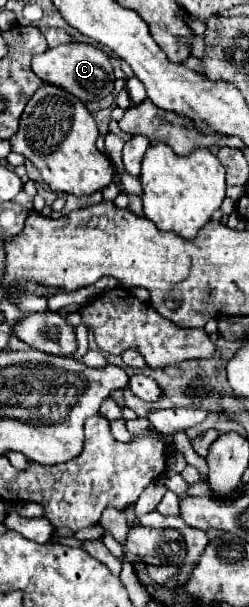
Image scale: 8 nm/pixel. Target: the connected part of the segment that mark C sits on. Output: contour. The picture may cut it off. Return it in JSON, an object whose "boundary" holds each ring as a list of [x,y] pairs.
{"boundary":[[[70,42],[70,44],[56,46],[52,50],[46,50],[44,54],[38,54],[32,58],[32,70],[44,84],[58,86],[58,88],[74,94],[82,102],[100,100],[114,92],[114,70],[112,70],[110,58],[106,52],[102,52],[100,48],[90,46],[90,44]]]}

